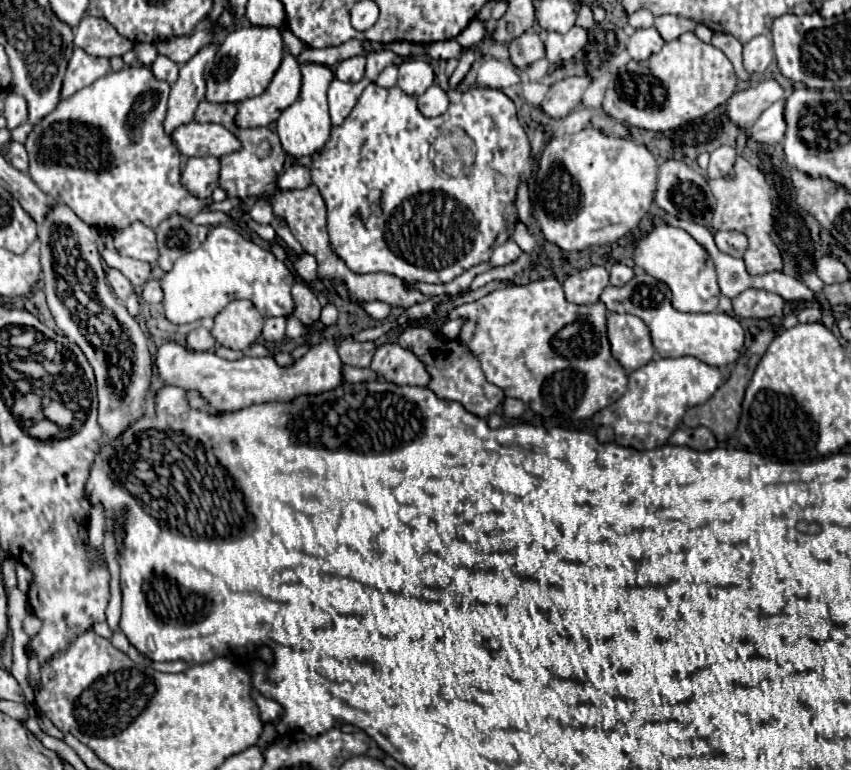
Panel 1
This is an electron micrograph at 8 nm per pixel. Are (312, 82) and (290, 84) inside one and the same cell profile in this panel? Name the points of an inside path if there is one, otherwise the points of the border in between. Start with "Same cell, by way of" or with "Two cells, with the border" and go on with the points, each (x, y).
Two cells, with the border (274, 126), (279, 116), (281, 116), (281, 112), (291, 106), (300, 94), (302, 84), (300, 65)

